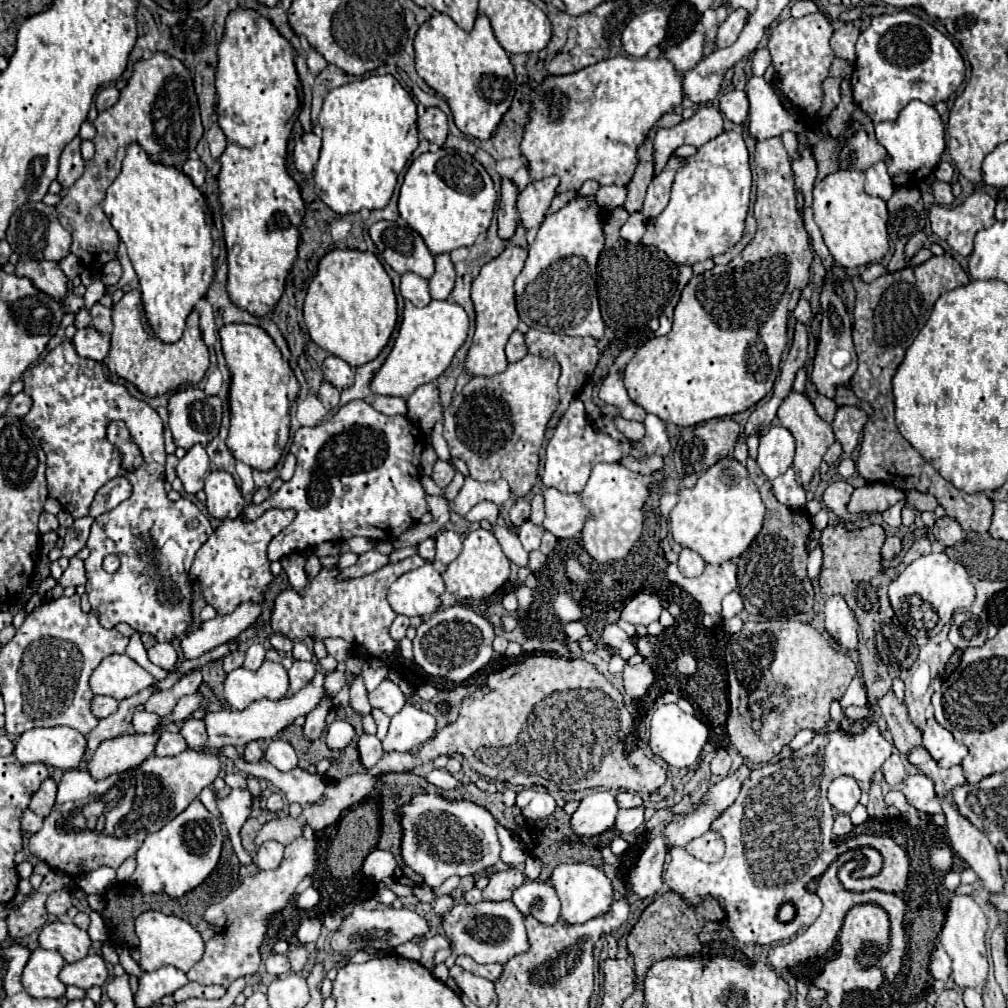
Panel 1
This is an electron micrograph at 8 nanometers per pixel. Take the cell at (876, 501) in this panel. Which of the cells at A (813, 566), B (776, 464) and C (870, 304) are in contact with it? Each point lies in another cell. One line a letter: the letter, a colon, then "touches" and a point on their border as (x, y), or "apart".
A: apart
B: apart
C: touches (887, 483)

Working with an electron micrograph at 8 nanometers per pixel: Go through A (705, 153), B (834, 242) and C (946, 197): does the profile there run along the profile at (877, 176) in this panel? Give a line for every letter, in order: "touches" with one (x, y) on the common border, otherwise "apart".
A: apart
B: touches (868, 193)
C: apart

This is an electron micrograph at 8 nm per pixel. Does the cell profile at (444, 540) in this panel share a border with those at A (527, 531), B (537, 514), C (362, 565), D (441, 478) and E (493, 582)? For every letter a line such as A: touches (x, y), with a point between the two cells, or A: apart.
A: apart
B: apart
C: apart
D: apart
E: touches (458, 555)

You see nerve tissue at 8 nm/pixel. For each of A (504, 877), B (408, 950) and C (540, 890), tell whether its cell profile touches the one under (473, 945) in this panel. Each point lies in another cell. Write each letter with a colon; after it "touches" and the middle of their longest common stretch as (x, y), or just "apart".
A: touches (496, 901)
B: apart
C: touches (516, 909)

